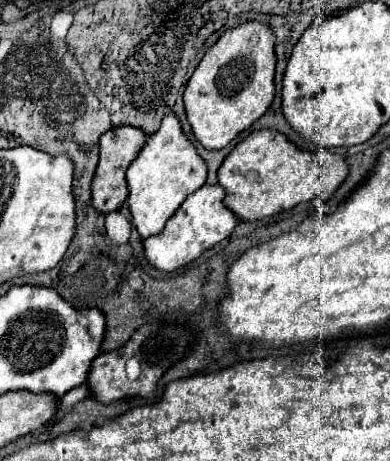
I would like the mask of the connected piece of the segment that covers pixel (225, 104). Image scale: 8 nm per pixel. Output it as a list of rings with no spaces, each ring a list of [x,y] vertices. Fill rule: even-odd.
[[[245,21],[225,31],[203,55],[185,93],[187,119],[205,149],[227,147],[241,131],[249,129],[273,103],[275,95],[275,33],[261,21]]]

